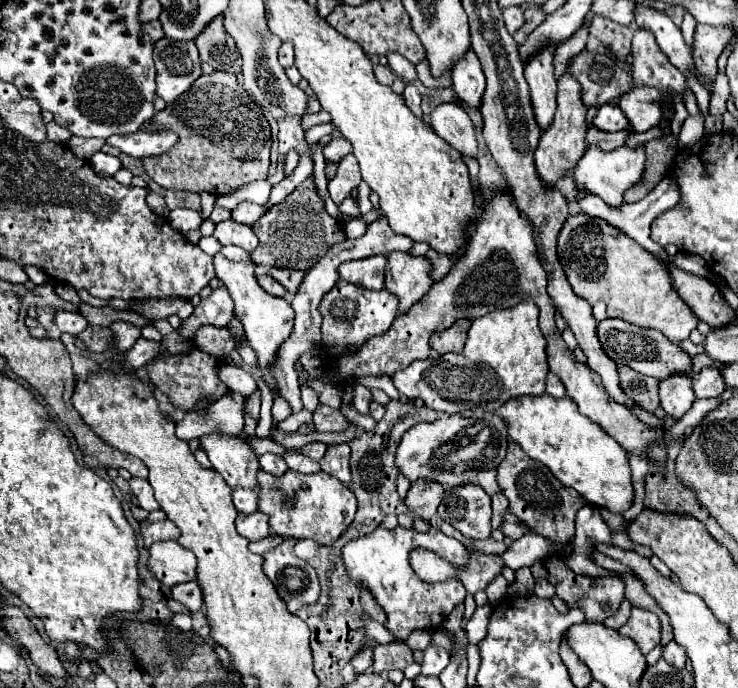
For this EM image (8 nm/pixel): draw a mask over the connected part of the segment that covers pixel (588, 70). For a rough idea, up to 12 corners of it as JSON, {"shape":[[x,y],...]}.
{"shape":[[583,50],[569,72],[585,106],[617,102],[633,76],[601,52]]}

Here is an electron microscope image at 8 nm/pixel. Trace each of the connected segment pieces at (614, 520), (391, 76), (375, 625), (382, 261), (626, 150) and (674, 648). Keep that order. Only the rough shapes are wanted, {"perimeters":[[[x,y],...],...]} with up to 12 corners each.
{"perimeters":[[[601,510],[605,524],[611,530],[623,528],[621,514]],[[375,66],[375,76],[395,94],[403,94],[405,82],[389,66]],[[371,619],[361,622],[365,633],[382,644],[395,640],[382,624]],[[383,254],[345,262],[341,280],[381,290]],[[645,144],[589,146],[563,176],[619,208],[645,176]],[[669,642],[663,658],[683,668],[687,654],[677,642]]]}

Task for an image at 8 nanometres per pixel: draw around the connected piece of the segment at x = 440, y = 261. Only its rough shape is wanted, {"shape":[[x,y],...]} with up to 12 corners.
{"shape":[[431,248],[425,257],[432,265],[434,282],[443,279],[452,266],[448,256]]}

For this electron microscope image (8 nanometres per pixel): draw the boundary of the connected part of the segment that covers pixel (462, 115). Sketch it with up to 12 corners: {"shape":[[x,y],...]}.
{"shape":[[459,104],[431,112],[433,130],[467,158],[477,156],[473,122]]}

